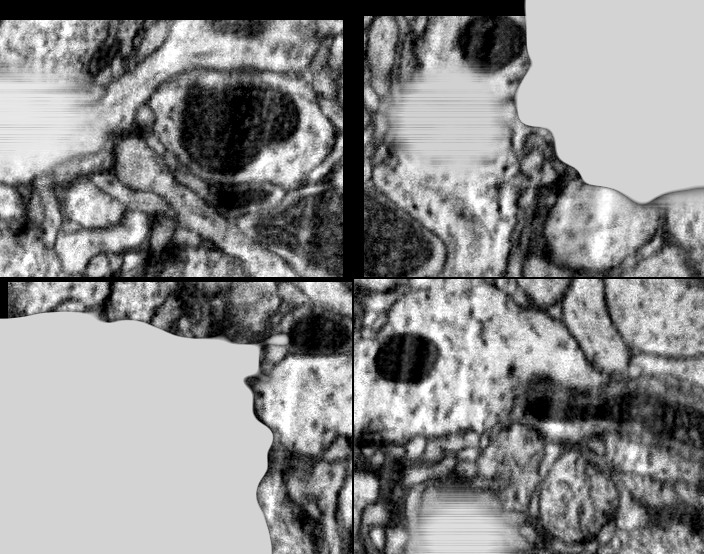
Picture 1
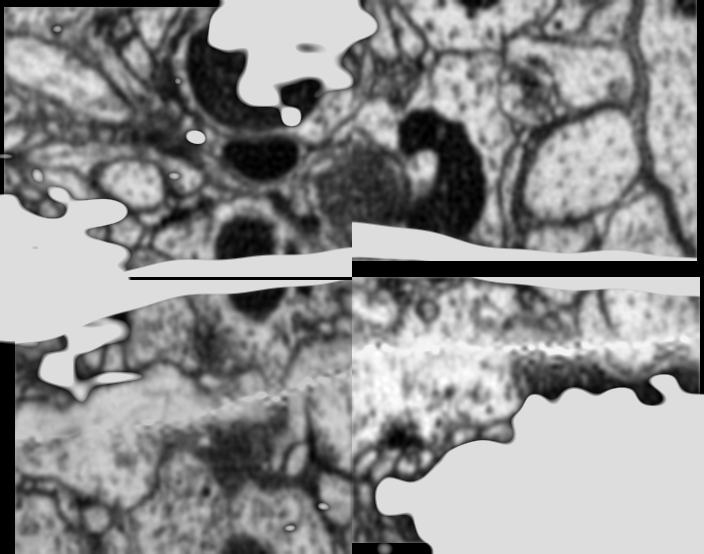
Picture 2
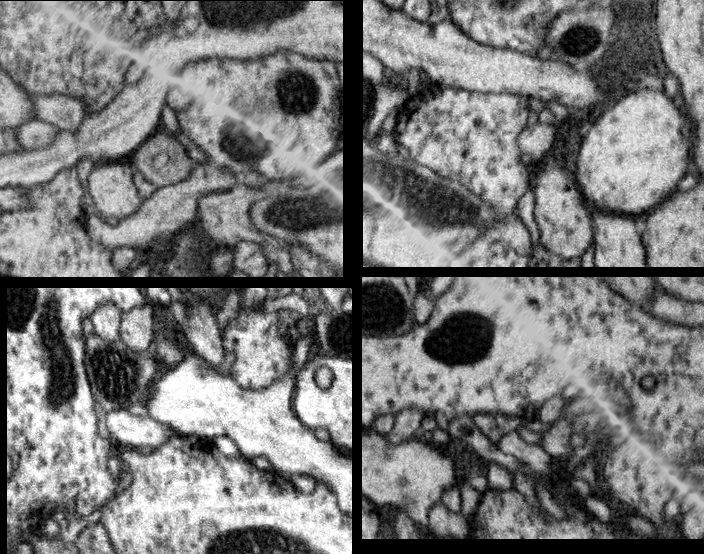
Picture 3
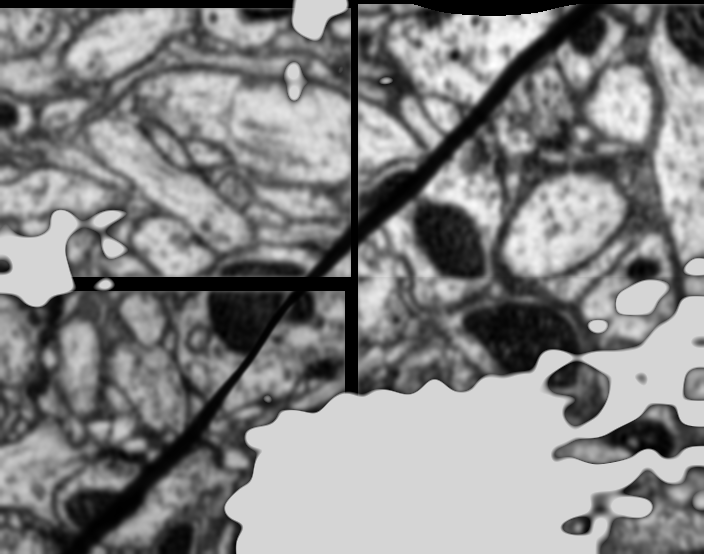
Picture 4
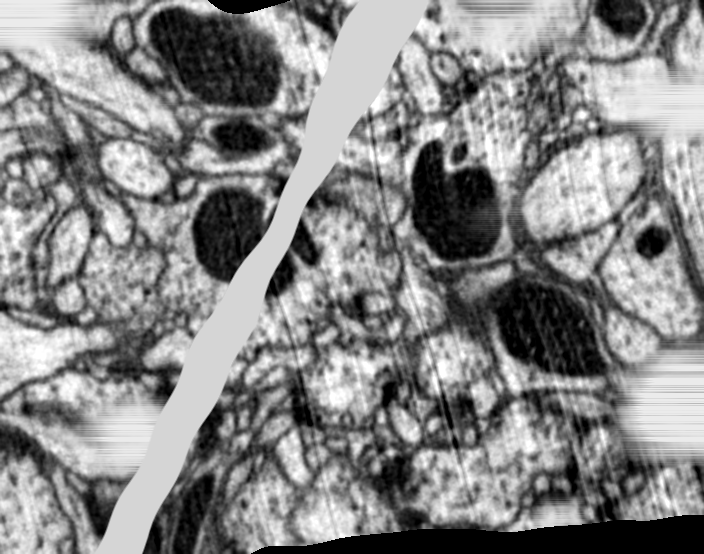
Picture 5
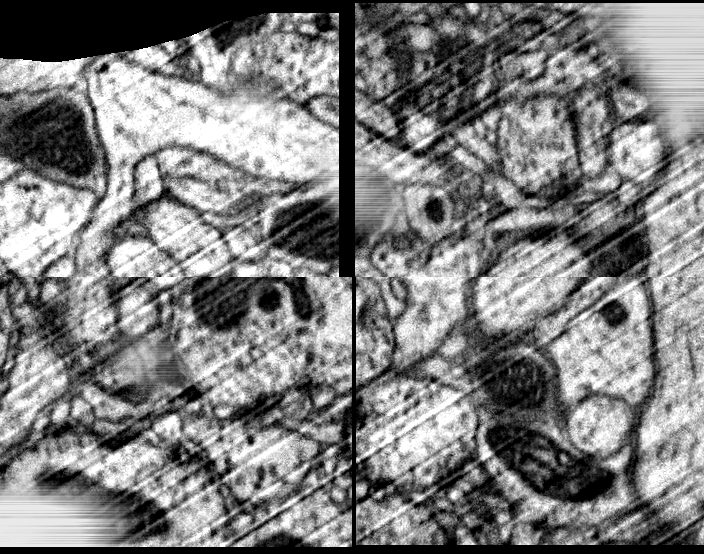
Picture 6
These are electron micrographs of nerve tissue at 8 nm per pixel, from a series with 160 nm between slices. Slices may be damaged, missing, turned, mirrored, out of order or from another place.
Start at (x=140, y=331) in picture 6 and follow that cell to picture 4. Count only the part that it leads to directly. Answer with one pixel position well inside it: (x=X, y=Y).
(x=146, y=315)

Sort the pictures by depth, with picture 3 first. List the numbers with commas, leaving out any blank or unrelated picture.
3, 1, 2, 5, 4, 6

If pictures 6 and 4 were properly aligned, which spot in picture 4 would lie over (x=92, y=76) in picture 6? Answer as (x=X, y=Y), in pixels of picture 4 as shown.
(x=121, y=67)

